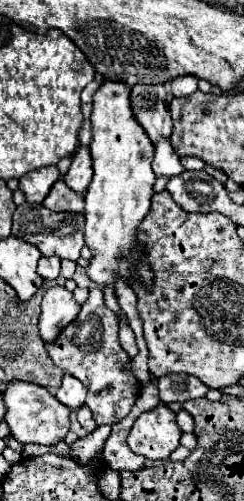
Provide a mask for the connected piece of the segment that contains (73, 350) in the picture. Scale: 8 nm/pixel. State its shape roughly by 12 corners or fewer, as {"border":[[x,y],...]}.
{"border":[[102,289],[52,347],[88,387],[96,425],[130,413],[138,381]]}

